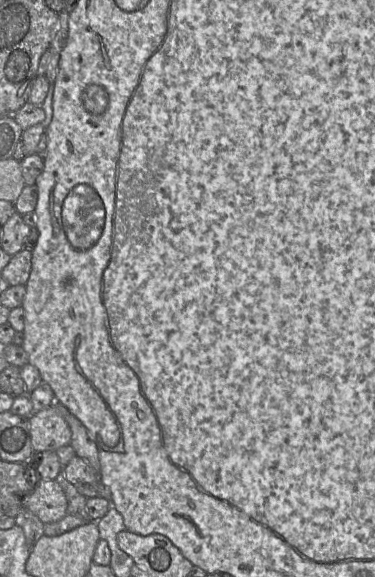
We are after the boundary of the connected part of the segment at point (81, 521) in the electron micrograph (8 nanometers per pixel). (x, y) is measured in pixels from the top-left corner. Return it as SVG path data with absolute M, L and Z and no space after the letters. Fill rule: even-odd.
M63 471L59 473L55 480L65 492L68 508L62 519L45 524L44 535L46 536L58 536L92 521L86 508L88 498L82 495L76 487L66 479Z

